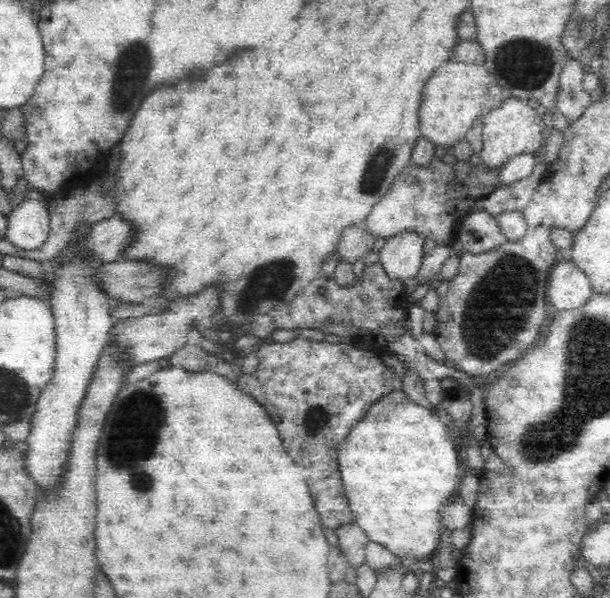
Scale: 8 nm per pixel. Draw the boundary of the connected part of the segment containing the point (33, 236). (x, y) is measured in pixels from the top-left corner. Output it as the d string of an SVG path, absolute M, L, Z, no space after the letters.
M29 192L26 200L11 210L4 237L20 256L37 251L45 241L47 222L46 207L40 203L44 198L37 192Z

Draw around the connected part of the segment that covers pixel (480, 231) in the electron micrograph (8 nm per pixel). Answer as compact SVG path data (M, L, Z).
M486 210L474 211L466 216L457 240L462 243L464 252L471 255L482 255L507 242L494 215Z

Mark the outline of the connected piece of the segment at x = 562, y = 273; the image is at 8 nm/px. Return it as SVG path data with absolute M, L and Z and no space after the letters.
M559 257L551 265L545 284L545 298L550 308L557 312L576 310L591 296L587 276L569 260Z

